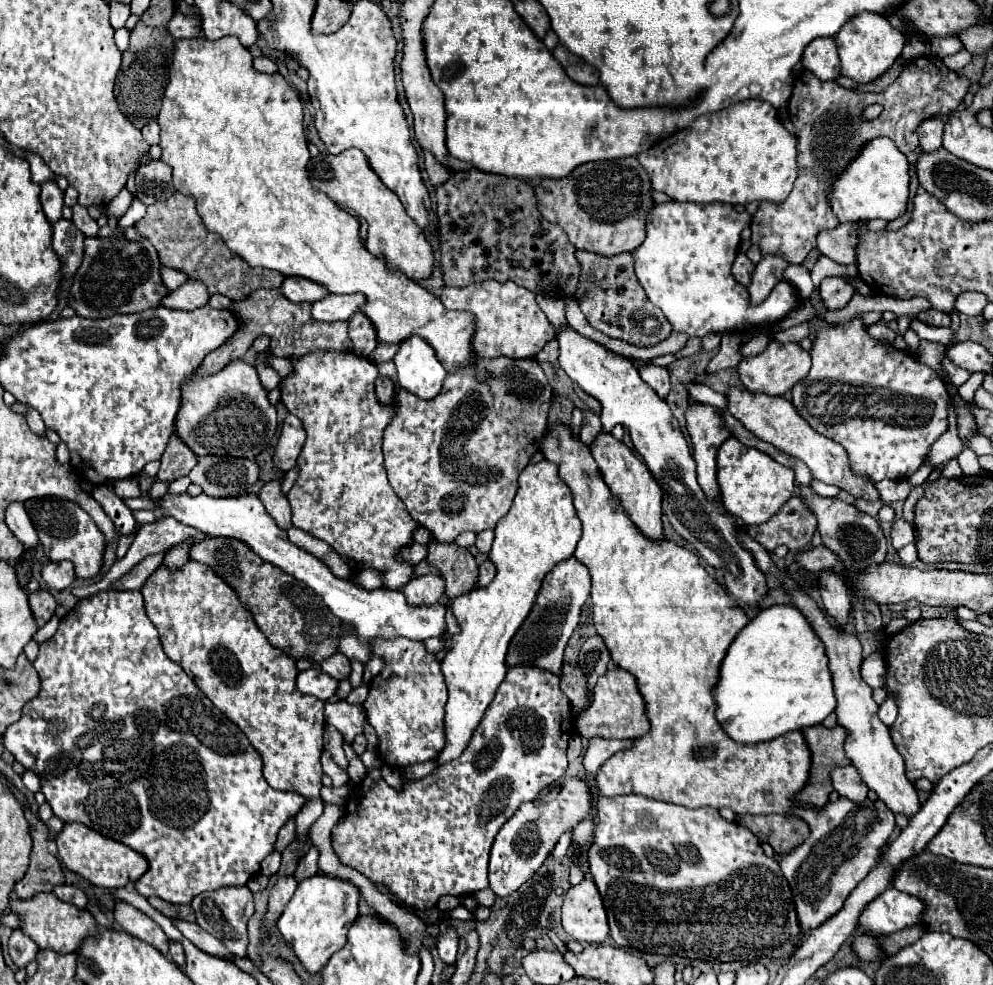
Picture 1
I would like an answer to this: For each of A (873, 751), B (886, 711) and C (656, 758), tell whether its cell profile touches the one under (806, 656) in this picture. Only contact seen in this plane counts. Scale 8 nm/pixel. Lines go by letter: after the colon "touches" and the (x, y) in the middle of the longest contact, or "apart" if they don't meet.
A: touches (823, 647)
B: apart
C: touches (714, 701)

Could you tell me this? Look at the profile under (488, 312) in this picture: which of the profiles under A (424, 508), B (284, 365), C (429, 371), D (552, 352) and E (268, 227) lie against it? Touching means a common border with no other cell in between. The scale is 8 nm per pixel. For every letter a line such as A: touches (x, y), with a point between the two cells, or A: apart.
A: touches (507, 357)
B: apart
C: apart
D: touches (544, 346)
E: touches (460, 309)

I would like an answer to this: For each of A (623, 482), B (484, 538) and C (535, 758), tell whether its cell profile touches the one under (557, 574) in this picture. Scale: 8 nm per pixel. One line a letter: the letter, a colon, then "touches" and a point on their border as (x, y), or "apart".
A: apart
B: apart
C: touches (537, 667)

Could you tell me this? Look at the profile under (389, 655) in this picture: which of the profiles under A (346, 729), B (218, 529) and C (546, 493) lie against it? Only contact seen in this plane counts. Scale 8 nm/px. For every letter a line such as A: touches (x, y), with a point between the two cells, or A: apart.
A: touches (364, 712)
B: touches (396, 636)
C: touches (444, 707)

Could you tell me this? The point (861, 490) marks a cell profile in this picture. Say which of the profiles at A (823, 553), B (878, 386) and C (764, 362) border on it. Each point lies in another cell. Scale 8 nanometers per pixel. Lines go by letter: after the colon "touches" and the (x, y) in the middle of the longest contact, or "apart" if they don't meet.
A: apart
B: touches (810, 424)
C: touches (763, 392)

